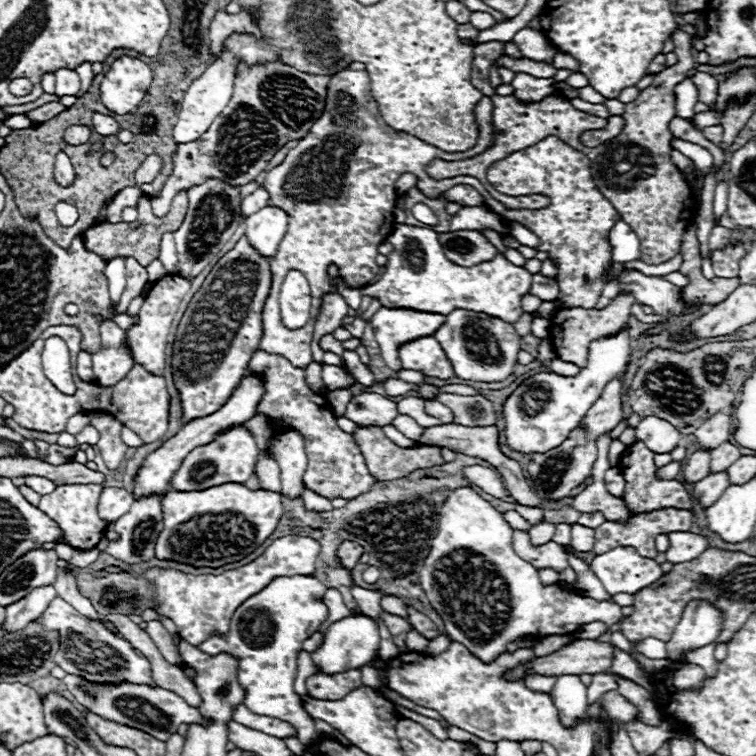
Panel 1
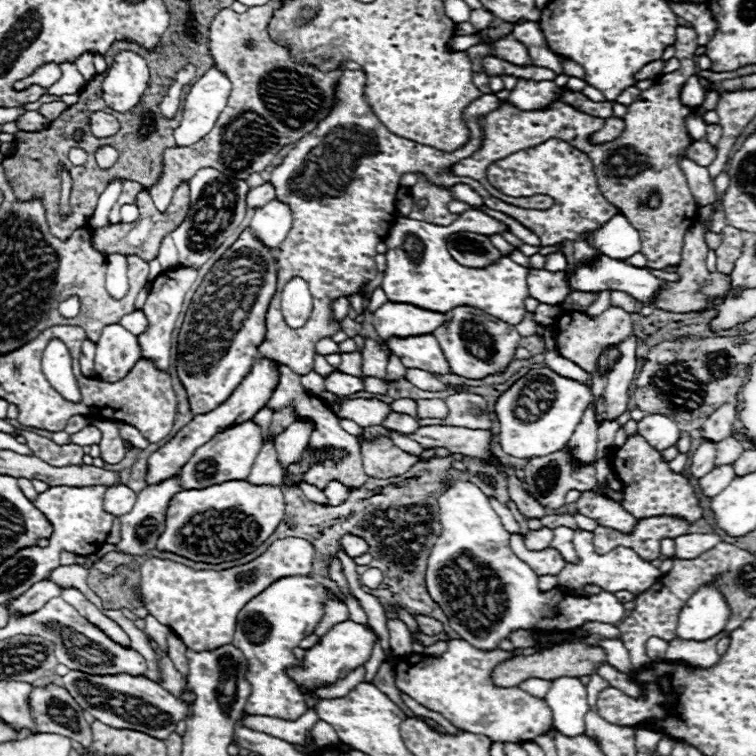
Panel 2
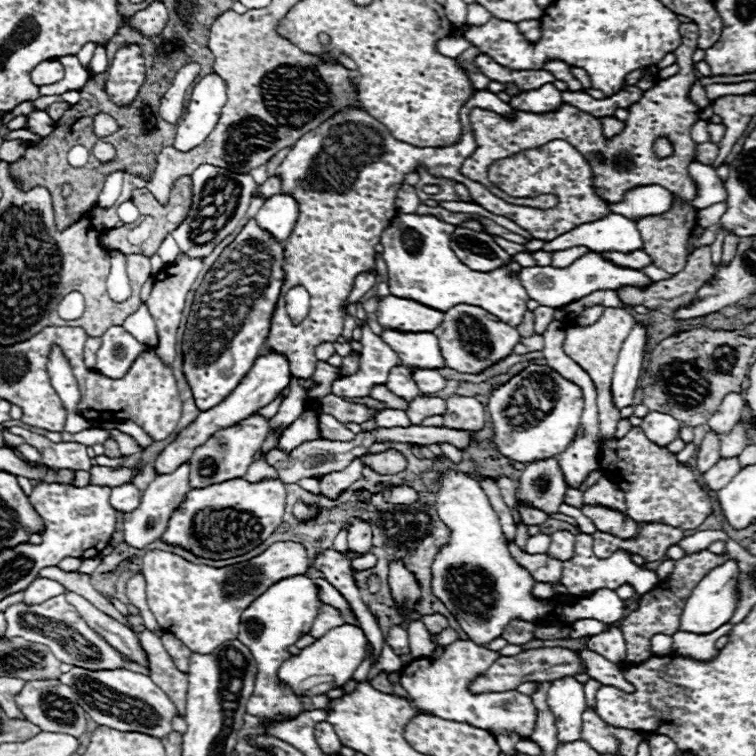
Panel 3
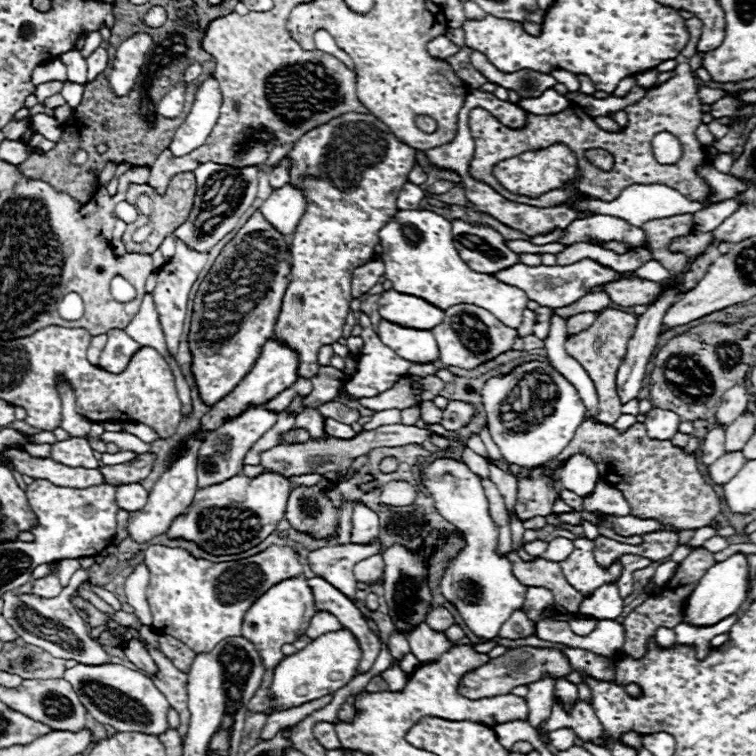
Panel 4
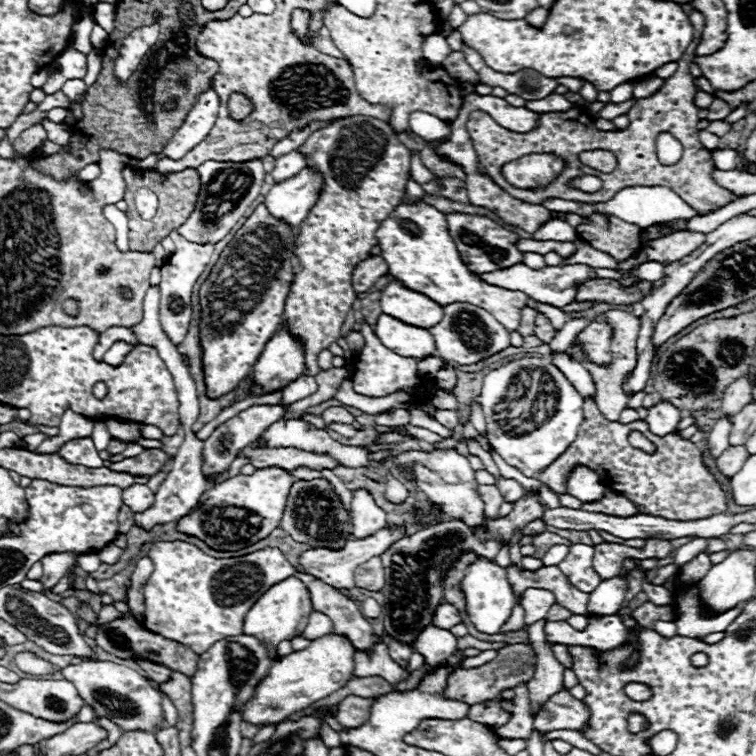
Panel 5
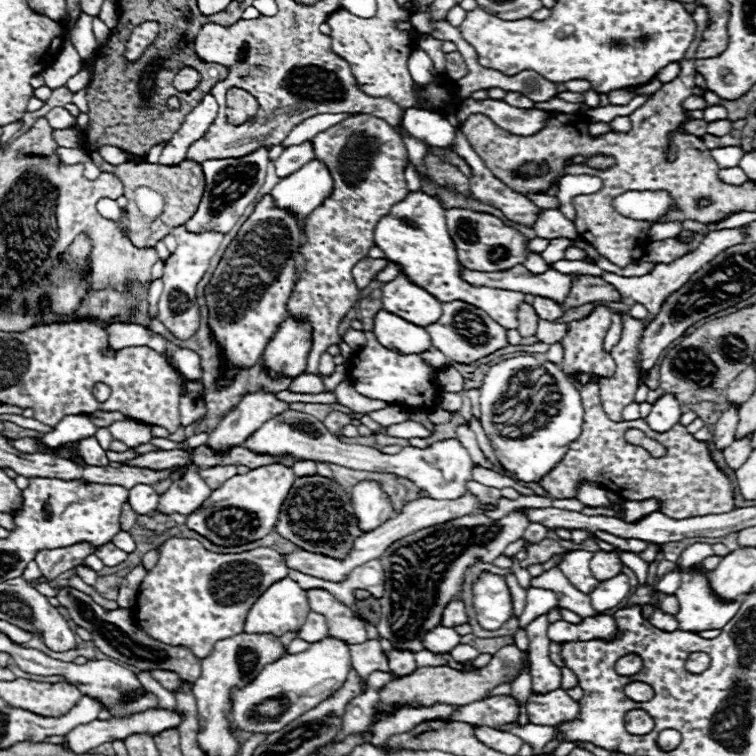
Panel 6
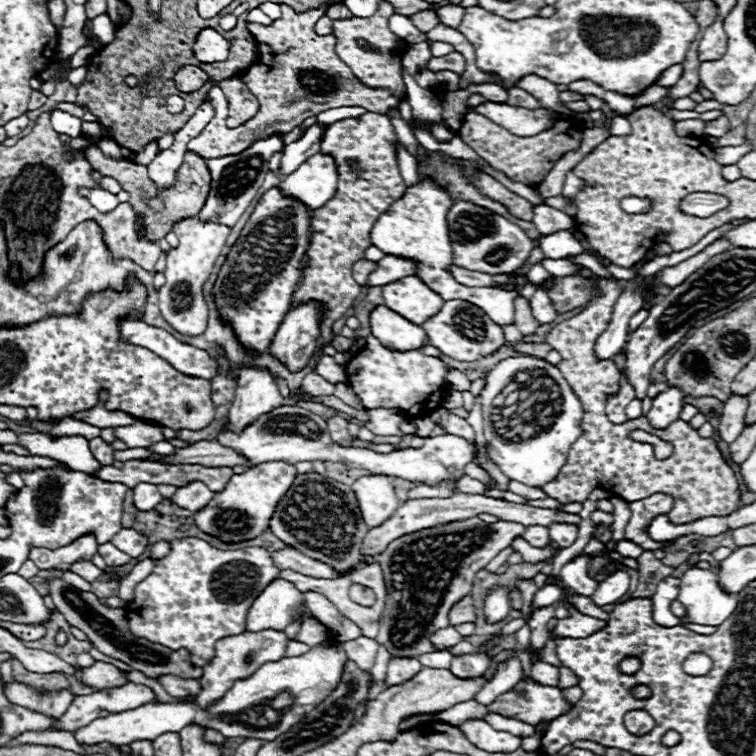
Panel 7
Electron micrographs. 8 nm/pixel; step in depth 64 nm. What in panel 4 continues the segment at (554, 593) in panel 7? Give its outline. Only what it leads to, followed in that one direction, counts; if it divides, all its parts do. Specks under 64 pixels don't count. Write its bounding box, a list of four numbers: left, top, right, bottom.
[524,586,554,622]

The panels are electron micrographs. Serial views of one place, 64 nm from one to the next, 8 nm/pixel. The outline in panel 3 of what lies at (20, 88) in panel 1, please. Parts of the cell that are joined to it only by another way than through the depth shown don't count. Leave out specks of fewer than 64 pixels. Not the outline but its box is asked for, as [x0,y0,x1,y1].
[30,60,64,86]

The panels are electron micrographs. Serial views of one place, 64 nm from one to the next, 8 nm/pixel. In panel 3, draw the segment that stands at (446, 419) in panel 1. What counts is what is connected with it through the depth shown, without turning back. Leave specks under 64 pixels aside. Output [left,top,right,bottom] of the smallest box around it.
[406,398,446,424]

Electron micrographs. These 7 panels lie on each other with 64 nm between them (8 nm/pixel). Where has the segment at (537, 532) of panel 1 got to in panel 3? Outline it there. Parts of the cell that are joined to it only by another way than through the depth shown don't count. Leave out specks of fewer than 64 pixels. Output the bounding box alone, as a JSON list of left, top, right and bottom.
[526,534,550,554]

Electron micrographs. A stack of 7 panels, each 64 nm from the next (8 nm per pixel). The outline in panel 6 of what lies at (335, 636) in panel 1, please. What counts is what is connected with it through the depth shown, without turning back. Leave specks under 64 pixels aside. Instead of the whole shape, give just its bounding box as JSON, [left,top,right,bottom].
[232,636,352,734]

